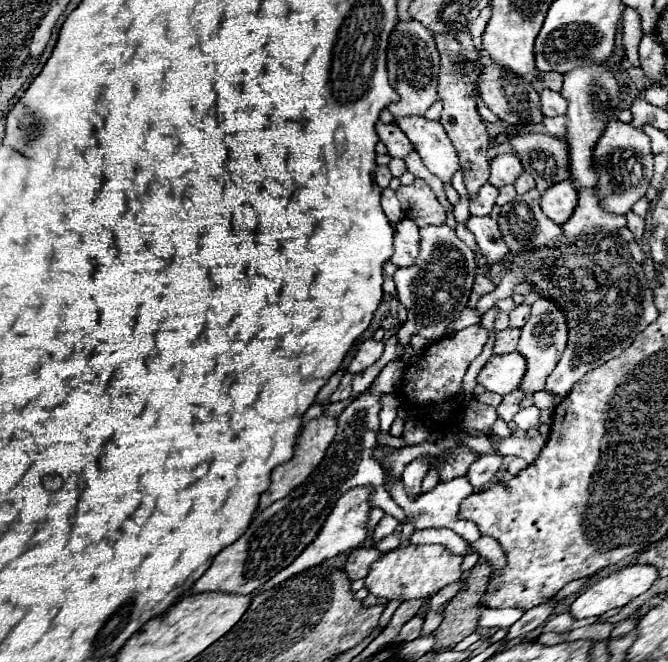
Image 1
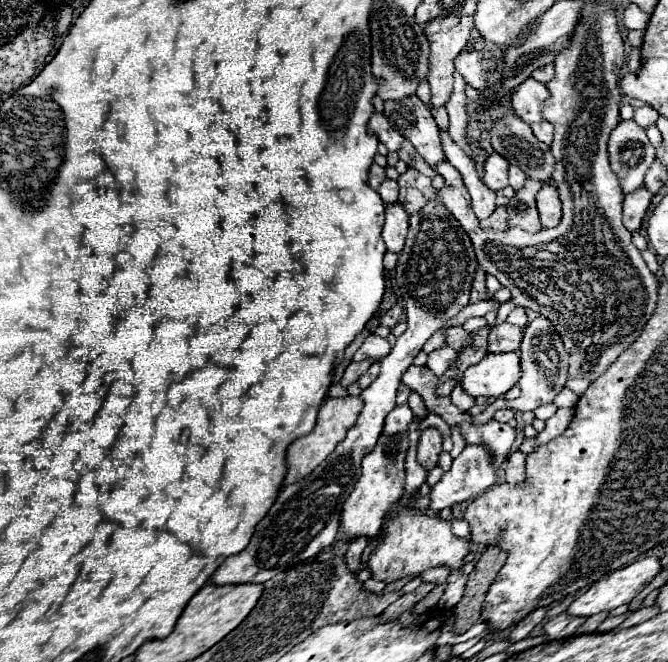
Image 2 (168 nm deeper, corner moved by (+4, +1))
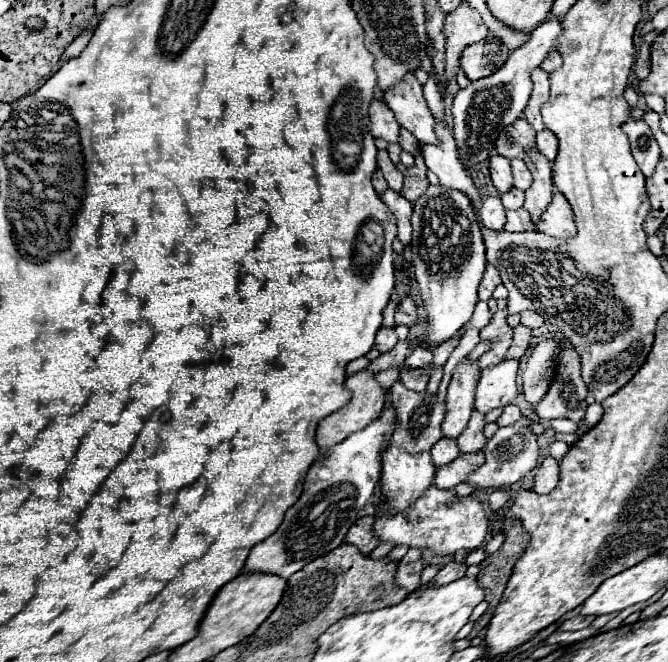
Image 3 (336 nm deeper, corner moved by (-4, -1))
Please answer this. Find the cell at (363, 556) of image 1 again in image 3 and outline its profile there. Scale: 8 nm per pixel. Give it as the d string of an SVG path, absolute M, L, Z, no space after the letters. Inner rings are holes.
M362 516L360 520L356 520L346 534L346 542L358 546L362 554L370 554L380 544L372 524L374 524L374 516Z

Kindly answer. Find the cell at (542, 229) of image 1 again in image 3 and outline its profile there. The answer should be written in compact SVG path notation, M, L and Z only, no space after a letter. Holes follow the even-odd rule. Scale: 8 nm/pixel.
M528 150L528 156L524 158L528 170L532 172L532 186L526 190L526 202L524 208L530 212L532 220L540 220L542 212L548 208L552 194L554 194L554 184L552 184L552 164L536 150Z

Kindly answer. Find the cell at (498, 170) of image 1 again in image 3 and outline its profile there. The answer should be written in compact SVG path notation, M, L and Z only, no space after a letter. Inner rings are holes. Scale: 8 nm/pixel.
M492 154L488 170L490 170L492 184L496 186L496 190L500 194L504 194L512 188L512 172L510 172L510 160L508 158L504 158L500 154Z

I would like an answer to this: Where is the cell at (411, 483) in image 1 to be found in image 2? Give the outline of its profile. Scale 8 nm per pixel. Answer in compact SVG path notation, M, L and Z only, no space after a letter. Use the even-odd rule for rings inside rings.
M426 428L420 436L418 450L416 450L416 460L422 468L432 470L438 464L438 454L442 450L442 438L436 428Z

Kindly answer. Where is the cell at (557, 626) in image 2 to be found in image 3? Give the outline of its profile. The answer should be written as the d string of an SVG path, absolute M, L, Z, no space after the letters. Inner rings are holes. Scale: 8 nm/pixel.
M576 616L576 618L570 618L570 620L564 620L560 624L560 630L568 630L568 632L576 632L576 630L582 630L586 626L592 624L596 616Z

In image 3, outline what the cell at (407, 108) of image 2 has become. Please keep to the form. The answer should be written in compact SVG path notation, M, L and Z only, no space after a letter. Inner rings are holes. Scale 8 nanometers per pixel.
M408 72L400 84L384 92L384 102L396 114L398 124L410 130L420 144L428 144L436 140L434 118L424 100L422 86L418 84L412 72Z

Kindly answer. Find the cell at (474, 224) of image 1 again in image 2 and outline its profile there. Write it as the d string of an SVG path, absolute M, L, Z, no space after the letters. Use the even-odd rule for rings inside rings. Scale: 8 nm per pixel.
M496 208L488 218L480 220L482 228L492 228L492 230L506 230L506 208Z

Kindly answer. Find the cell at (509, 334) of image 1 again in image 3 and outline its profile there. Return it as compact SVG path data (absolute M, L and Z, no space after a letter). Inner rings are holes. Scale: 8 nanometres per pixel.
M518 324L514 328L514 338L512 338L512 344L510 344L506 356L514 358L514 360L520 360L526 354L528 346L530 346L530 338L532 338L532 330L522 326L522 324Z

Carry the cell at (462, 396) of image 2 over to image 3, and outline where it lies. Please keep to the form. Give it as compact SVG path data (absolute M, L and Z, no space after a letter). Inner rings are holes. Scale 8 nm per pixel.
M474 410L468 428L458 438L458 444L460 444L462 452L480 452L480 450L484 450L484 446L488 442L486 436L484 436L484 424L486 424L484 414Z

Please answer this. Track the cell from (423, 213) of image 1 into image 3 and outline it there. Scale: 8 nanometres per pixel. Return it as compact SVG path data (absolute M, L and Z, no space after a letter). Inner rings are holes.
M416 152L416 162L414 166L410 166L404 174L404 188L402 188L402 196L410 202L416 202L420 198L420 194L428 188L428 178L426 178L426 164L420 156L420 152Z

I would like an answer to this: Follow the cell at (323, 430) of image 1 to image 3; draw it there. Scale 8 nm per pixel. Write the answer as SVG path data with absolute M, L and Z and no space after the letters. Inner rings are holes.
M364 368L364 370L348 376L346 388L350 388L350 392L352 392L350 402L348 402L346 406L342 406L340 410L332 412L330 416L326 416L326 418L318 424L316 442L318 442L318 446L320 446L322 456L326 456L326 452L330 450L330 446L338 444L340 440L346 440L346 438L348 438L350 434L354 434L354 432L364 430L370 422L374 422L374 420L380 416L380 412L382 412L382 408L384 408L384 398L386 398L386 394L388 394L388 390L382 388L382 386L376 382L372 370L366 370L366 368Z

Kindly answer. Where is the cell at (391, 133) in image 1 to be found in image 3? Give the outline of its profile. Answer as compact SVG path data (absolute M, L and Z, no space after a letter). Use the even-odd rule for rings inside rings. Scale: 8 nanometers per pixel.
M372 100L370 104L370 124L368 130L374 138L382 138L386 142L396 142L398 140L398 130L400 124L394 118L394 112L380 100Z

